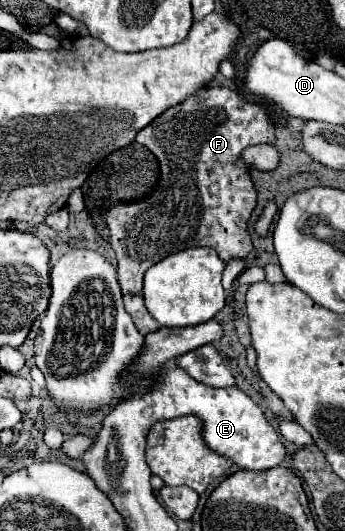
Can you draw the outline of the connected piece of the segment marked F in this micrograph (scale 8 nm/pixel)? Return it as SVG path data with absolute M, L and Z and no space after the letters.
M227 87L199 89L137 133L135 141L159 159L159 187L139 203L115 205L107 213L107 227L117 255L117 279L123 289L125 309L141 335L159 329L143 305L141 291L143 275L151 265L171 253L201 245L215 249L225 263L249 255L253 243L247 223L255 209L257 193L239 155L245 147L273 143L273 139L273 125L265 109Z

